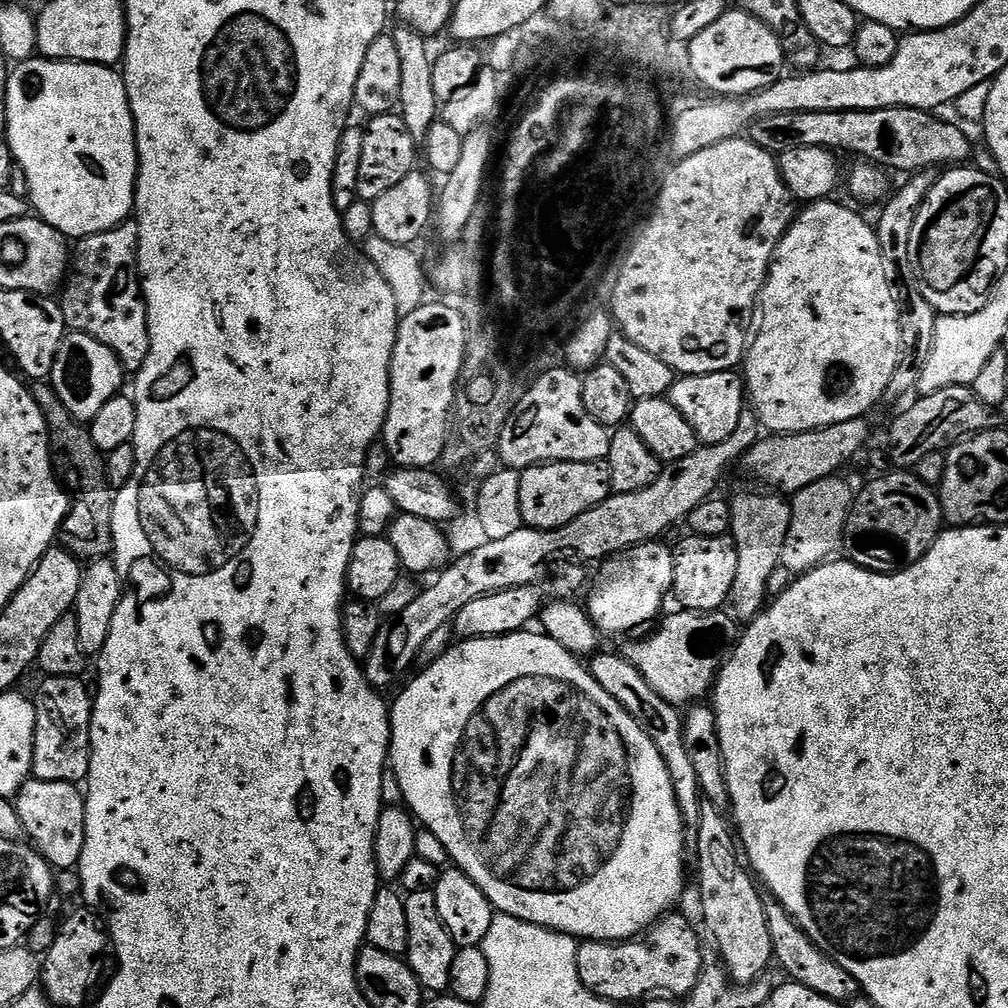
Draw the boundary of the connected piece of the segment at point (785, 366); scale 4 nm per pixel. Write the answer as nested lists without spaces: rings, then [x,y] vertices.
[[[835,199],[814,200],[807,205],[804,213],[793,219],[786,235],[780,239],[772,267],[768,269],[768,278],[764,290],[760,293],[758,313],[760,312],[760,333],[751,337],[742,361],[742,375],[746,381],[746,396],[750,407],[758,414],[761,425],[772,434],[791,434],[793,432],[813,432],[819,428],[829,428],[842,422],[867,417],[868,411],[883,401],[886,386],[894,378],[894,370],[900,361],[900,306],[894,284],[888,281],[890,269],[882,258],[882,246],[876,237],[876,229],[867,224],[855,207],[835,204]]]

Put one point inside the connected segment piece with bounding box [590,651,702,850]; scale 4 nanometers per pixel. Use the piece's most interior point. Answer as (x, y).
(664, 724)

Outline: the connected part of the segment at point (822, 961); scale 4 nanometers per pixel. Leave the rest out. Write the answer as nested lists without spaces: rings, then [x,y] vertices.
[[[764,896],[762,910],[766,910],[766,930],[770,930],[772,955],[775,963],[785,972],[787,979],[794,984],[806,986],[806,990],[814,990],[814,994],[822,994],[822,998],[830,998],[843,1005],[861,995],[860,983],[854,977],[842,970],[838,962],[834,962],[820,947],[811,940],[796,924],[796,920],[784,907],[776,901],[775,896]]]

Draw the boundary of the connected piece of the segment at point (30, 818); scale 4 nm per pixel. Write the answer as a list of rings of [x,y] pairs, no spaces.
[[[29,778],[14,797],[27,839],[53,869],[75,869],[79,865],[86,838],[85,799],[85,793],[77,785],[35,778]]]

